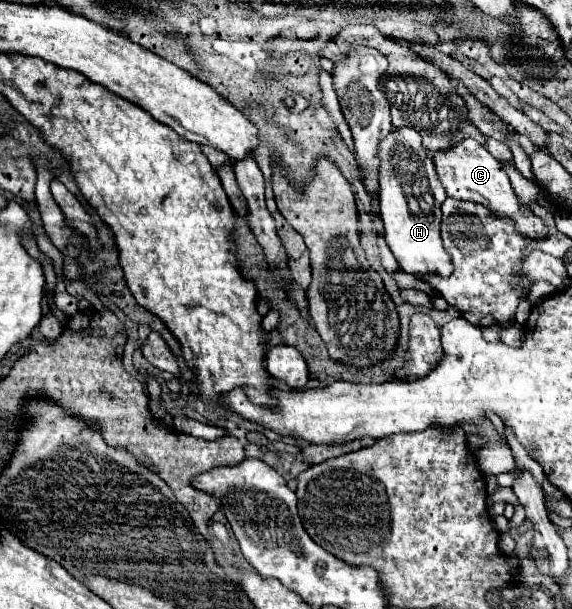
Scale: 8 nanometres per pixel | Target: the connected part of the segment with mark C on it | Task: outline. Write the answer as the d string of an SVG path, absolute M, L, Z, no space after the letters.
M464 138L450 148L434 152L434 166L436 166L438 178L444 184L450 198L484 204L490 210L494 210L498 216L516 220L520 234L526 234L528 238L548 234L546 226L530 210L522 210L522 206L518 206L518 198L510 186L510 180L506 178L506 172L502 170L502 164L474 138Z

